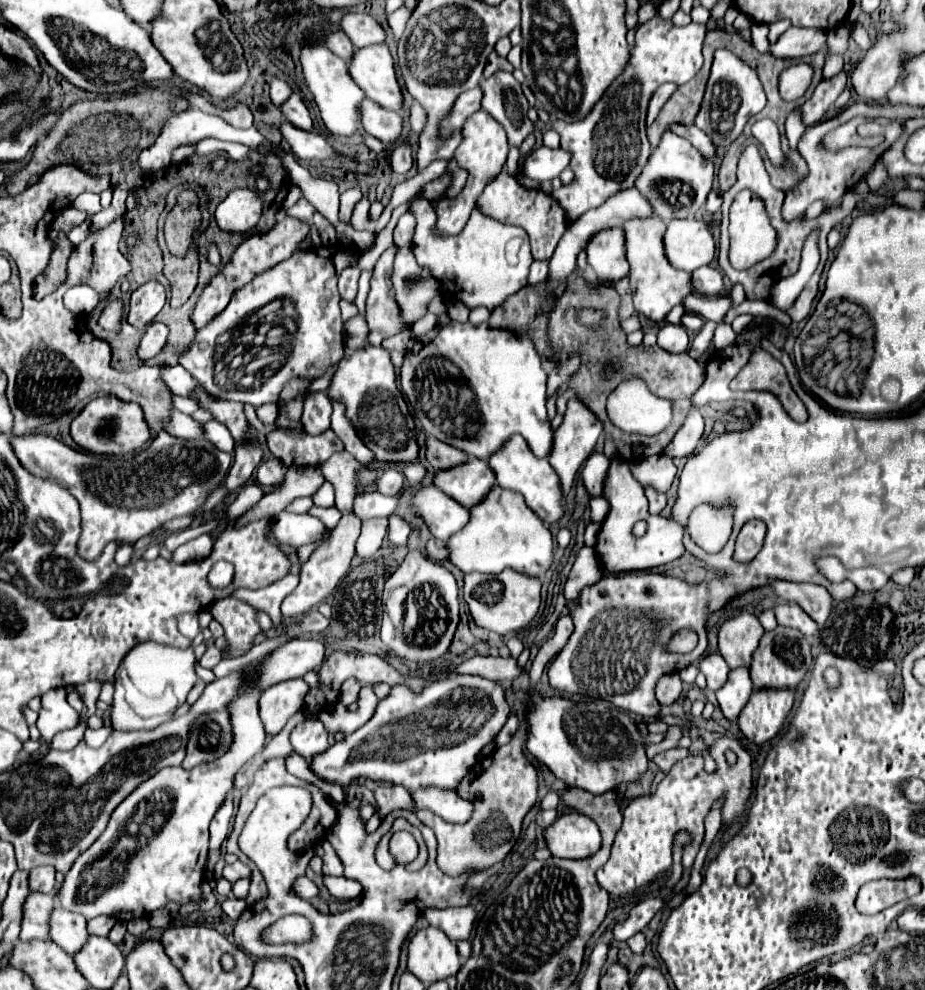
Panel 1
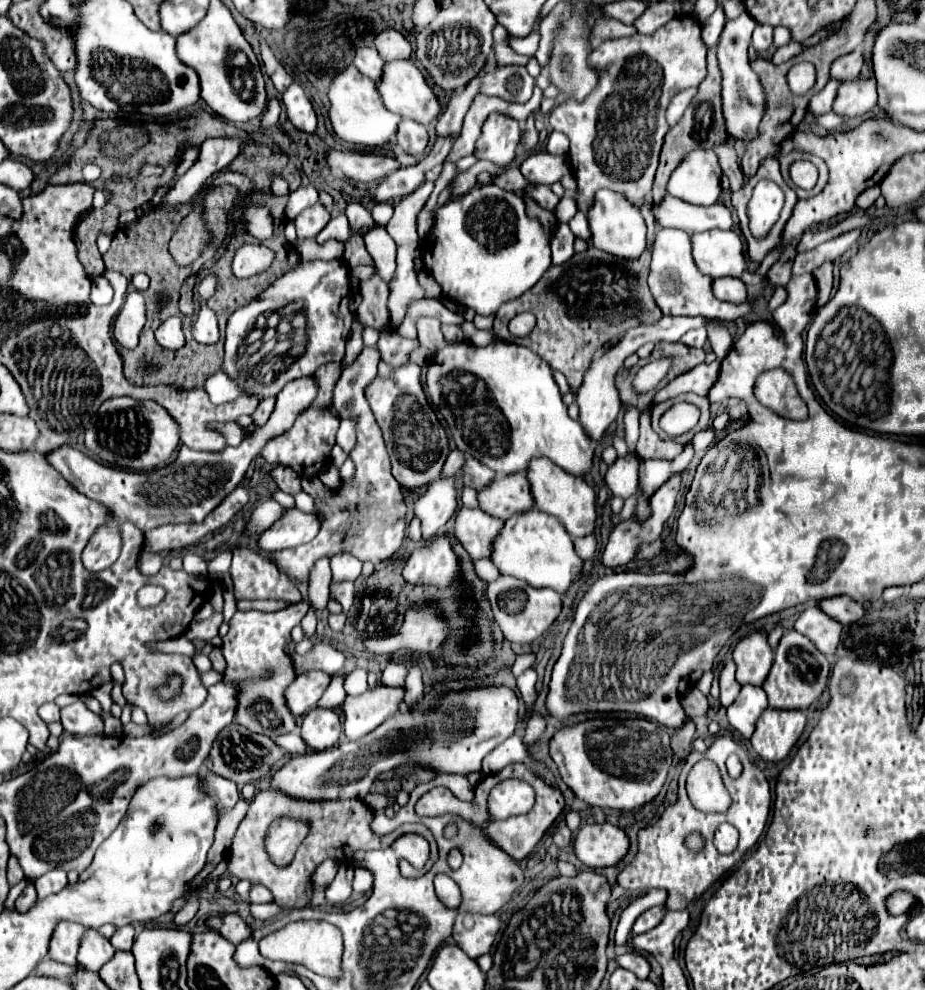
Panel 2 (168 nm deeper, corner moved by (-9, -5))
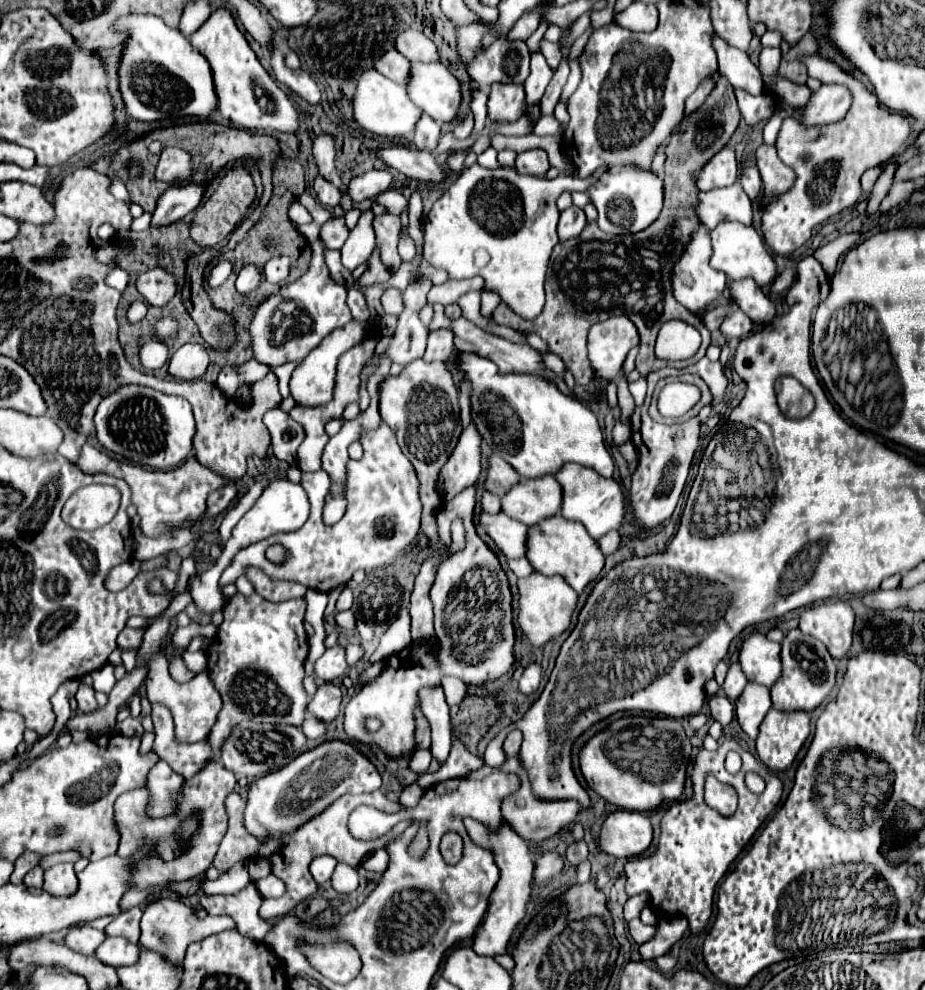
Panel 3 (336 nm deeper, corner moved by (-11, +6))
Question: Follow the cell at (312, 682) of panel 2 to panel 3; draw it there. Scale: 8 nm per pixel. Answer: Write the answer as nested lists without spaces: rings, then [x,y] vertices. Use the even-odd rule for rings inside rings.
[[[341,646],[327,648],[325,654],[313,666],[313,676],[321,682],[333,682],[335,678],[339,680],[347,672],[349,672],[349,666],[345,662],[345,650]]]

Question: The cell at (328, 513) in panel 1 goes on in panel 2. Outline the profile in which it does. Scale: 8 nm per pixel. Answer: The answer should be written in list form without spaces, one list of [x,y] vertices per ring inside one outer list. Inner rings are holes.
[[[299,491],[299,493],[295,493],[293,495],[295,497],[295,507],[299,507],[301,511],[305,511],[305,513],[315,513],[313,509],[313,497],[311,495],[307,495],[305,491]]]

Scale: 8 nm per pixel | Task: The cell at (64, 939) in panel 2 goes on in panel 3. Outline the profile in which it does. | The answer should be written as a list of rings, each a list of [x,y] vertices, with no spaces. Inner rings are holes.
[[[81,926],[81,928],[73,928],[63,938],[63,942],[79,954],[95,954],[95,948],[101,944],[103,938],[105,938],[105,932],[99,932],[91,926]]]

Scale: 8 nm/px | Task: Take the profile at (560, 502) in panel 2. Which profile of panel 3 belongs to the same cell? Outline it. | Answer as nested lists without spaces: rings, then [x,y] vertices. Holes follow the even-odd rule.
[[[567,462],[555,472],[557,482],[563,488],[563,504],[561,504],[561,514],[569,520],[581,522],[589,536],[599,538],[609,530],[617,530],[623,516],[625,516],[625,496],[621,486],[613,478],[603,478],[601,474],[593,472],[591,468]]]

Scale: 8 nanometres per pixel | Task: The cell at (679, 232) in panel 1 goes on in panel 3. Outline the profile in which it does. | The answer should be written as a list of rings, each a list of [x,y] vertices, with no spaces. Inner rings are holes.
[[[721,222],[717,224],[715,230],[711,230],[711,242],[713,242],[713,256],[711,256],[711,266],[715,270],[725,272],[731,280],[739,278],[753,278],[759,286],[767,286],[775,278],[775,260],[769,248],[765,246],[761,234],[755,232],[753,226],[745,226],[739,222]]]

